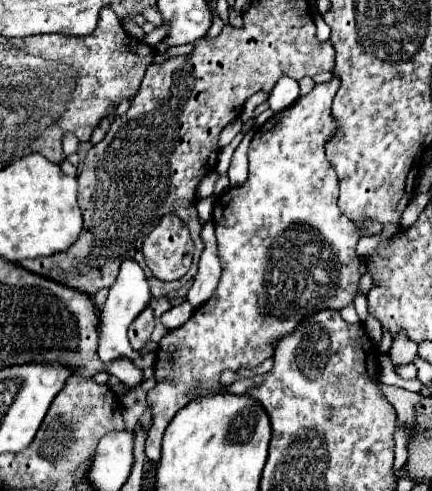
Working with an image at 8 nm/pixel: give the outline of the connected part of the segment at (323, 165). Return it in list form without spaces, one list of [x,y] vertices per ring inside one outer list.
[[[333,77],[331,83],[325,85],[315,85],[315,89],[303,97],[299,97],[291,107],[283,109],[281,113],[275,113],[265,125],[261,125],[251,141],[249,147],[249,177],[243,185],[237,187],[229,187],[225,189],[219,197],[215,197],[215,205],[213,205],[213,223],[215,223],[215,235],[217,235],[217,243],[219,243],[219,257],[221,257],[221,265],[223,265],[223,279],[219,281],[219,287],[215,291],[215,295],[203,303],[201,307],[195,309],[193,317],[183,323],[177,329],[171,329],[163,335],[163,339],[159,341],[159,351],[157,351],[157,359],[155,359],[155,379],[157,385],[147,391],[147,403],[151,407],[153,413],[153,427],[149,431],[147,437],[147,447],[145,453],[147,457],[157,463],[161,457],[161,441],[163,441],[163,433],[167,429],[167,425],[171,423],[171,419],[175,417],[175,413],[187,405],[191,401],[191,391],[197,391],[199,395],[207,395],[207,393],[217,393],[217,387],[221,385],[219,375],[227,369],[231,371],[241,371],[241,369],[255,369],[257,365],[261,365],[265,359],[273,357],[273,341],[277,341],[277,337],[285,337],[285,333],[293,333],[293,329],[297,329],[297,323],[301,323],[301,317],[307,317],[309,313],[315,313],[317,309],[343,309],[347,305],[353,303],[357,289],[359,289],[359,281],[361,281],[361,273],[359,273],[359,265],[361,265],[361,257],[357,255],[355,247],[357,241],[361,239],[363,231],[361,227],[357,227],[351,219],[347,219],[339,207],[337,207],[337,197],[339,197],[339,183],[337,183],[337,175],[335,169],[331,167],[331,163],[325,157],[325,143],[327,139],[333,135],[333,119],[331,119],[331,101],[335,97],[339,89],[339,81]]]

